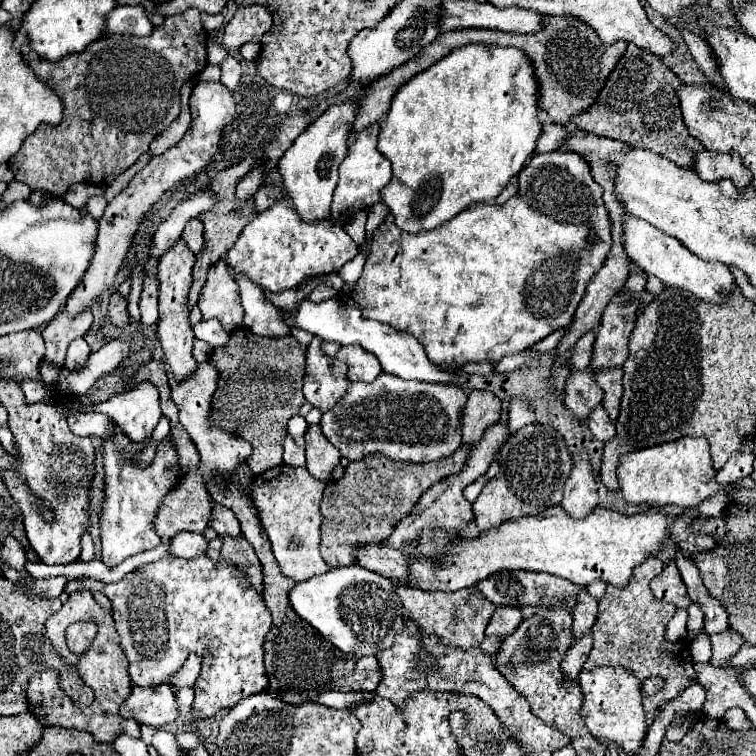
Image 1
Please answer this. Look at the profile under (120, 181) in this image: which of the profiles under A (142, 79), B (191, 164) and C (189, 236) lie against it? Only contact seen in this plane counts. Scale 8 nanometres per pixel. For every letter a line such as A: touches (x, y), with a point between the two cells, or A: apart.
A: touches (126, 169)
B: touches (131, 179)
C: apart

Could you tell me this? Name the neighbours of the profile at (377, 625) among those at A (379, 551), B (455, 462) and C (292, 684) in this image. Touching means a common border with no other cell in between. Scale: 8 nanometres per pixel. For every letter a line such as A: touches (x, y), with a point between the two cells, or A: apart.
A: touches (376, 572)
B: touches (344, 565)
C: touches (319, 632)

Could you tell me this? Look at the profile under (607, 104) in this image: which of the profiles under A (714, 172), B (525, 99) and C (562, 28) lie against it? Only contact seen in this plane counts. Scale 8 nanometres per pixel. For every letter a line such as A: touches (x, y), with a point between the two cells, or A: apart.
A: touches (694, 155)
B: apart
C: touches (600, 89)

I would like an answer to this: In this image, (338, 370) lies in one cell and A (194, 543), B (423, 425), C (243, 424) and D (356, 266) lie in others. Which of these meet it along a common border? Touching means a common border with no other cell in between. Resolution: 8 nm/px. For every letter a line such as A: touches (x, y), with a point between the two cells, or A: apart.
A: apart
B: touches (339, 400)
C: touches (304, 374)
D: apart

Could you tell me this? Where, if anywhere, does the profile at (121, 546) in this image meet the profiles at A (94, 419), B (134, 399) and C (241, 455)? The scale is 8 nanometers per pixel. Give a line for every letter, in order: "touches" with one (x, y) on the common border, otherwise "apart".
A: touches (112, 433)
B: touches (129, 437)
C: touches (160, 505)

